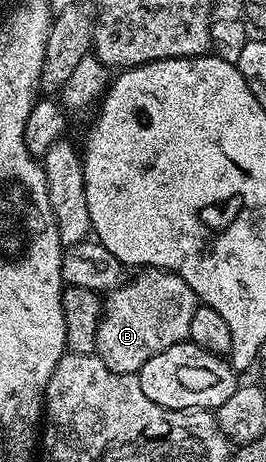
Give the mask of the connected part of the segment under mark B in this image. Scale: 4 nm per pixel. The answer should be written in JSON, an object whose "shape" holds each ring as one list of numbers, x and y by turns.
{"shape":[[143,267,105,297,104,315,98,327,96,355,113,372,136,374,160,350,189,341,192,314,200,306,198,295,174,272]]}

